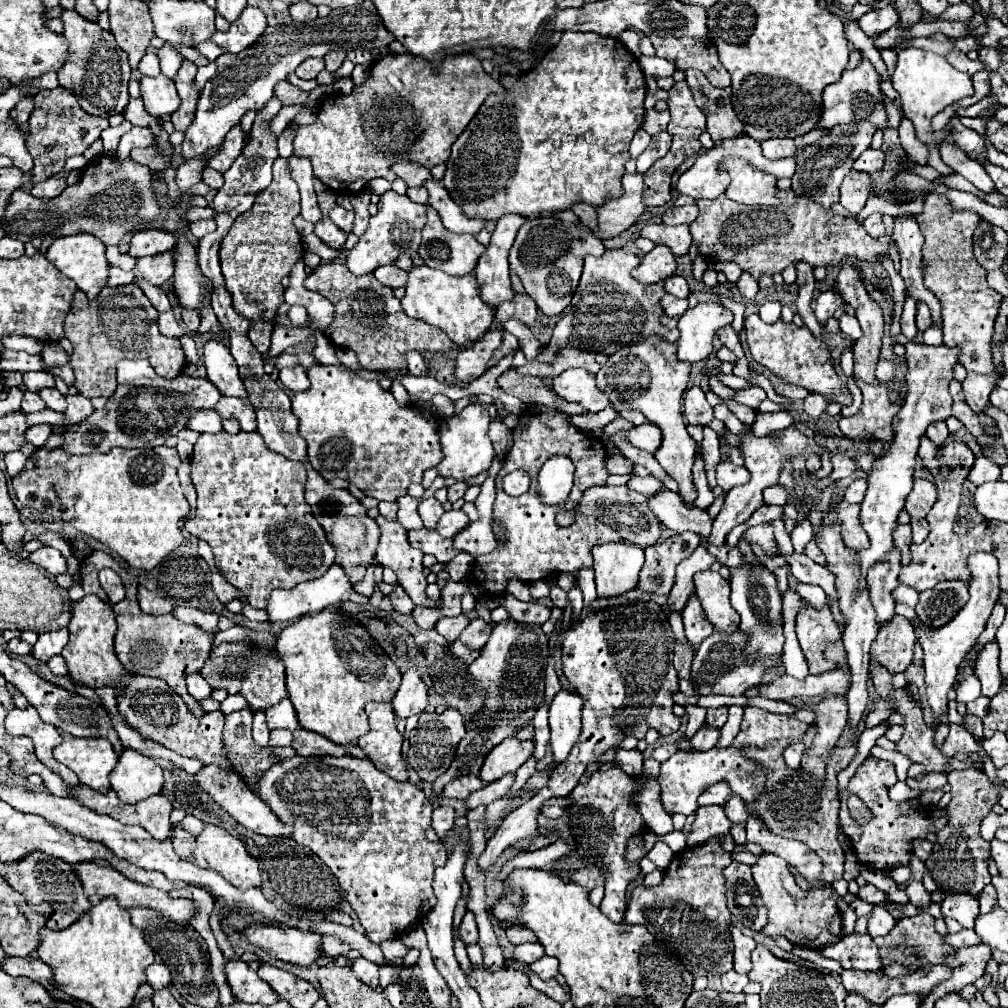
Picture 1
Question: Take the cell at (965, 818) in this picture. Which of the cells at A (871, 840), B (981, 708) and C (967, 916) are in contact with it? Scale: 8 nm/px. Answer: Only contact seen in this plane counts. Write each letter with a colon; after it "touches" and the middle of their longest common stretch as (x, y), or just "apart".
A: touches (945, 822)
B: apart
C: touches (962, 892)

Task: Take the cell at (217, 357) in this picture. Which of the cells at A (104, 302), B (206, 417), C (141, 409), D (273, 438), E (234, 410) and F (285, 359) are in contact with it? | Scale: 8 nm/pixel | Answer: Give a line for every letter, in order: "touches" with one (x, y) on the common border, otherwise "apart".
A: apart
B: apart
C: touches (215, 385)
D: touches (238, 371)
E: touches (234, 396)
F: apart

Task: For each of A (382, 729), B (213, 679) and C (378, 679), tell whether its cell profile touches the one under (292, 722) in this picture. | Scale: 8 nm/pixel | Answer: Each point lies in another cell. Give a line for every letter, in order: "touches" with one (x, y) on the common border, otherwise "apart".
A: apart
B: touches (275, 704)
C: touches (295, 711)

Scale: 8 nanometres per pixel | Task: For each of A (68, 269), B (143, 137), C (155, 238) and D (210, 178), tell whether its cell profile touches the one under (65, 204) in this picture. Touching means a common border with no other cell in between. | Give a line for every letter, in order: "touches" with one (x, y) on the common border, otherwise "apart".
A: touches (91, 235)
B: touches (122, 157)
C: touches (143, 228)
D: apart

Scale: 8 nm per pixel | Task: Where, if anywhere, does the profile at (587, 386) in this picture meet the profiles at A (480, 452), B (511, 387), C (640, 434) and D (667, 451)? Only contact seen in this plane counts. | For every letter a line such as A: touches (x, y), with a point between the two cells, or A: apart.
A: apart
B: touches (566, 399)
C: apart
D: touches (601, 390)

